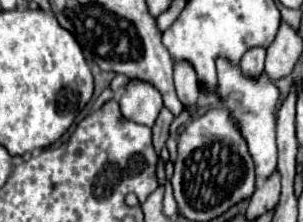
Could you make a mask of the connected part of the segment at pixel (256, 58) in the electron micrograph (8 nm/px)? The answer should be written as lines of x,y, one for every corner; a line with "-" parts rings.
252,48
244,54
242,62
240,62
240,70
244,72
244,76
252,76
256,80
256,76
262,76
264,72
264,58
266,58
266,50
264,48

